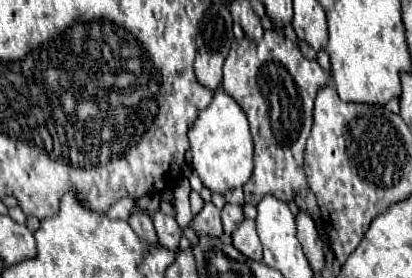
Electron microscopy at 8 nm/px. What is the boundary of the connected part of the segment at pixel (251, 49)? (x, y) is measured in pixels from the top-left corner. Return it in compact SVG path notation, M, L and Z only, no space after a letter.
M266 29L260 43L254 43L246 37L232 41L230 55L224 61L224 79L222 89L242 107L250 121L250 133L254 139L254 171L248 183L244 185L246 203L258 205L264 195L274 195L282 201L292 201L296 195L306 197L308 183L302 169L304 163L304 145L312 127L312 107L318 89L328 83L328 73L318 65L318 61L308 61L302 57L300 49L274 29Z

